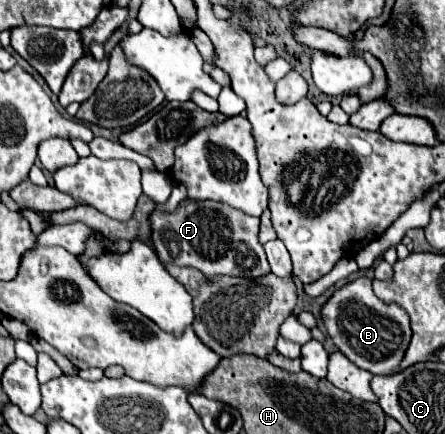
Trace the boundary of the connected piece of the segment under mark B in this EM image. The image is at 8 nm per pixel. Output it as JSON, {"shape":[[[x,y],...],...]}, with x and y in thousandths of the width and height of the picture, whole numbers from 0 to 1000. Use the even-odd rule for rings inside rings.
{"shape":[[[811,636],[771,664],[762,664],[739,696],[721,714],[726,742],[735,751],[739,774],[748,779],[753,797],[807,848],[829,853],[838,862],[865,866],[879,862],[883,848],[910,820],[910,806],[924,783],[919,728],[915,719],[888,696],[861,696],[838,677],[834,641]]]}

